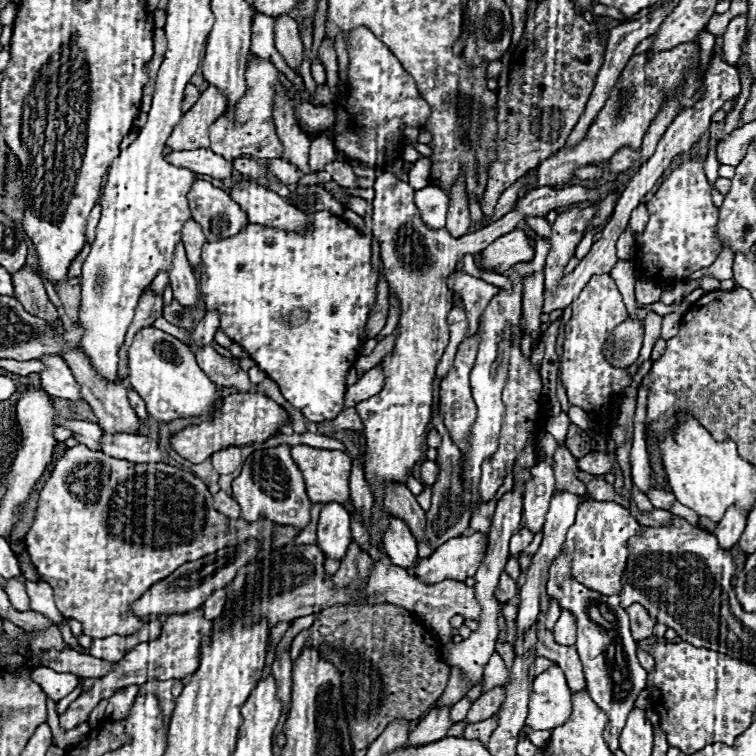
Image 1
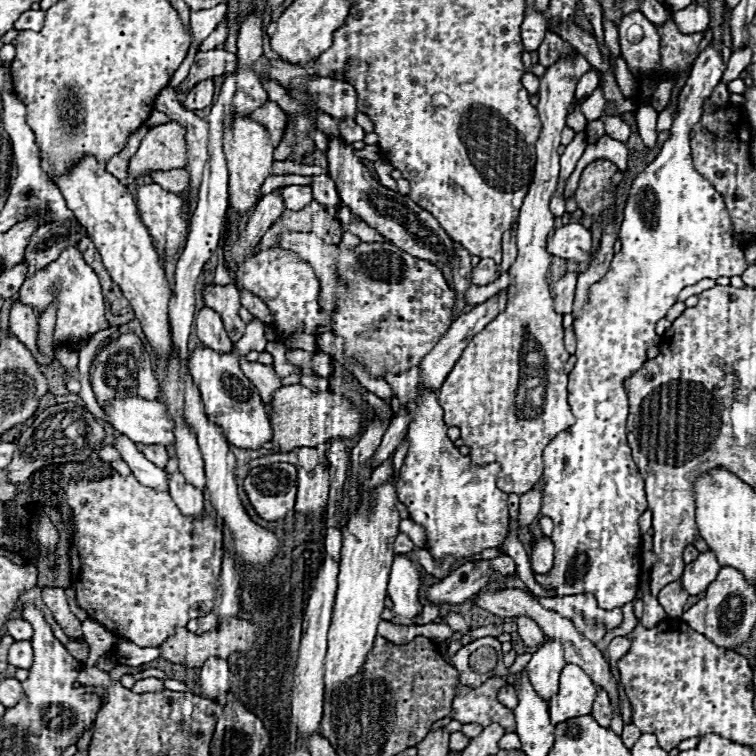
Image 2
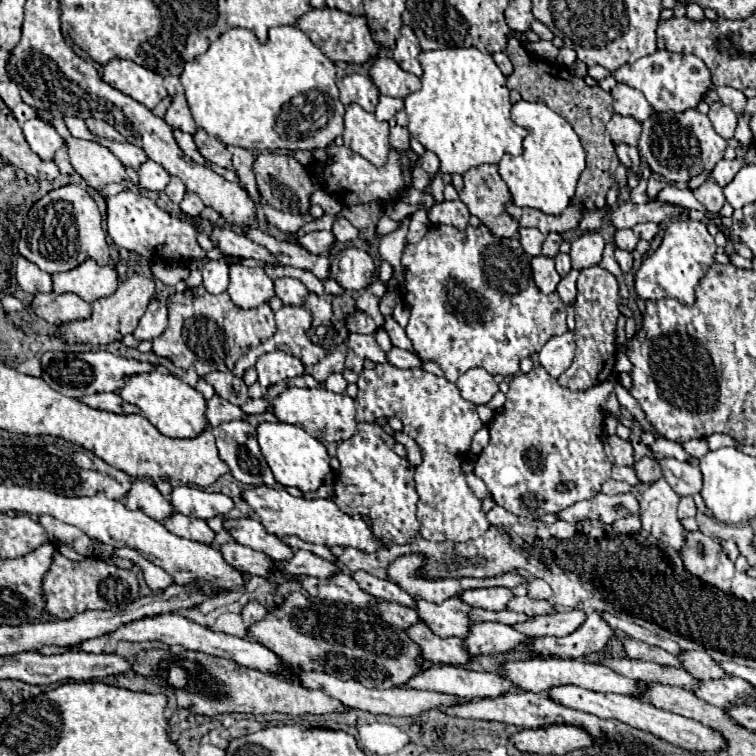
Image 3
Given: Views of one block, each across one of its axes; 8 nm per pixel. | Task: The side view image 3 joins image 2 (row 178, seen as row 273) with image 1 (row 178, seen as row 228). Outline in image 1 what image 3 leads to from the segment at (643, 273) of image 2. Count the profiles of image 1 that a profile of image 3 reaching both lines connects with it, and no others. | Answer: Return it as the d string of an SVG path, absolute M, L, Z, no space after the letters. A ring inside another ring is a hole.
M704 156L682 158L646 206L650 212L650 222L636 238L644 276L690 276L718 258L722 250L716 236L718 208L712 204L712 186L704 174Z

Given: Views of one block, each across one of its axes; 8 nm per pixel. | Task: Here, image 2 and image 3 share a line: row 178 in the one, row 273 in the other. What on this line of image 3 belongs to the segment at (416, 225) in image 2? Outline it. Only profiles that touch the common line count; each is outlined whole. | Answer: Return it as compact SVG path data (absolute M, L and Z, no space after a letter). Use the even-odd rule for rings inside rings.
M346 248L332 256L332 276L346 290L364 290L372 282L374 272L374 260L360 248Z

